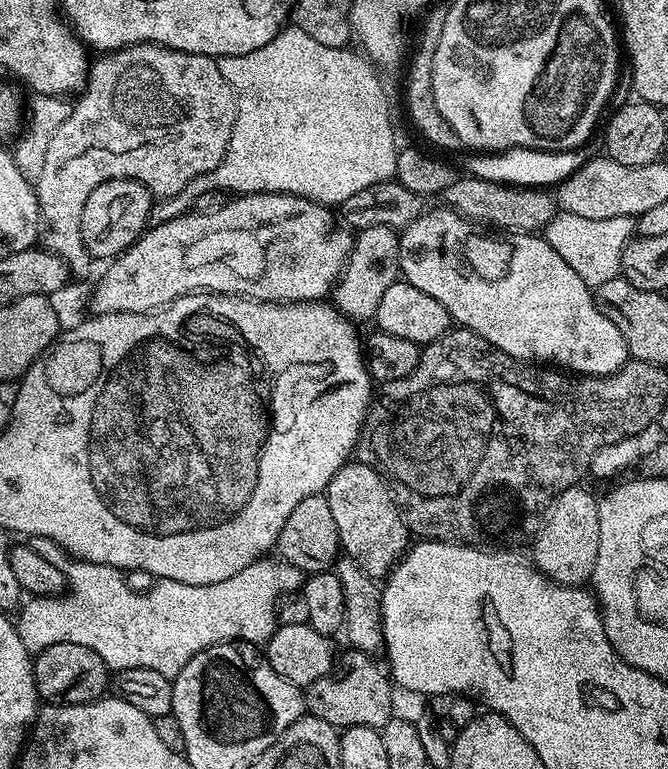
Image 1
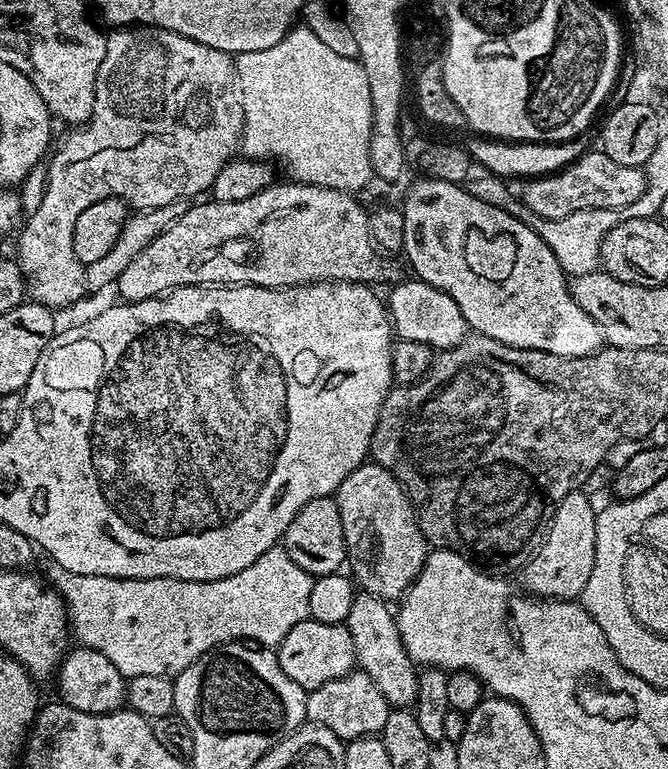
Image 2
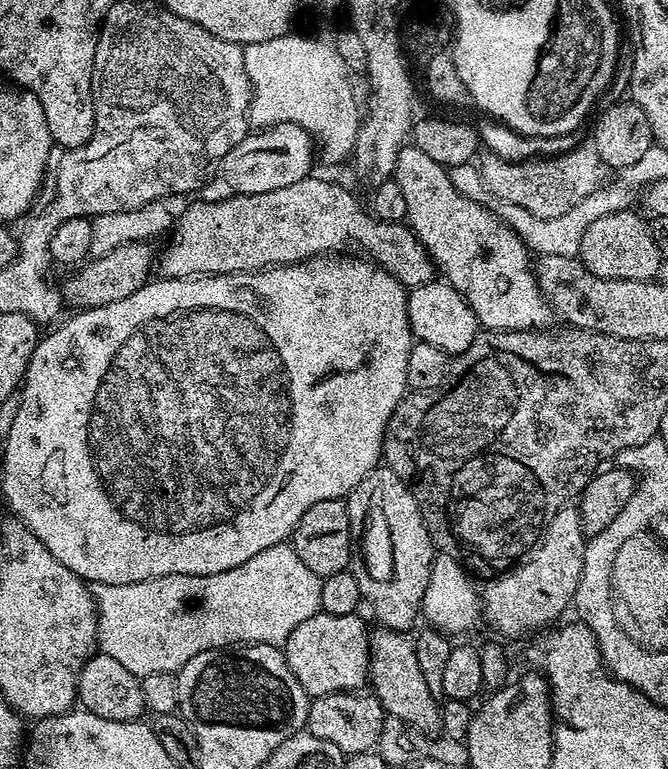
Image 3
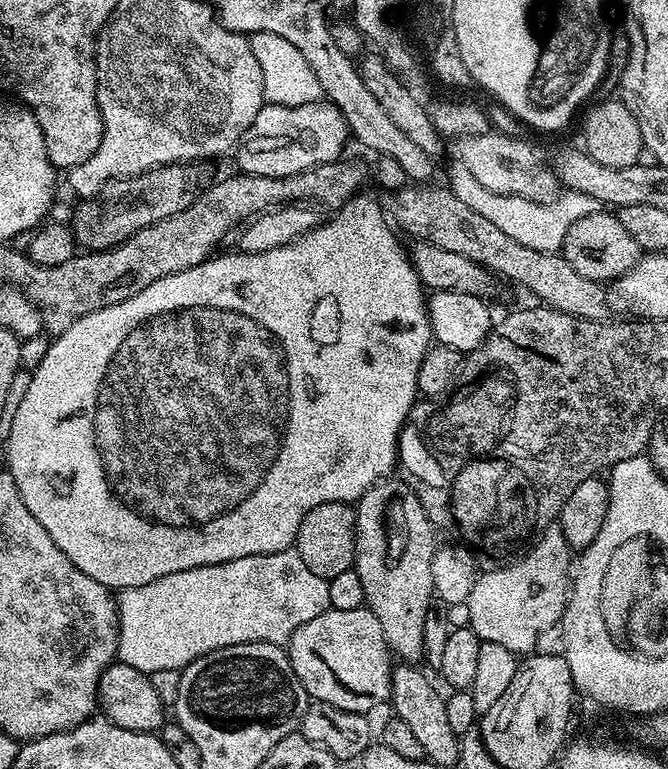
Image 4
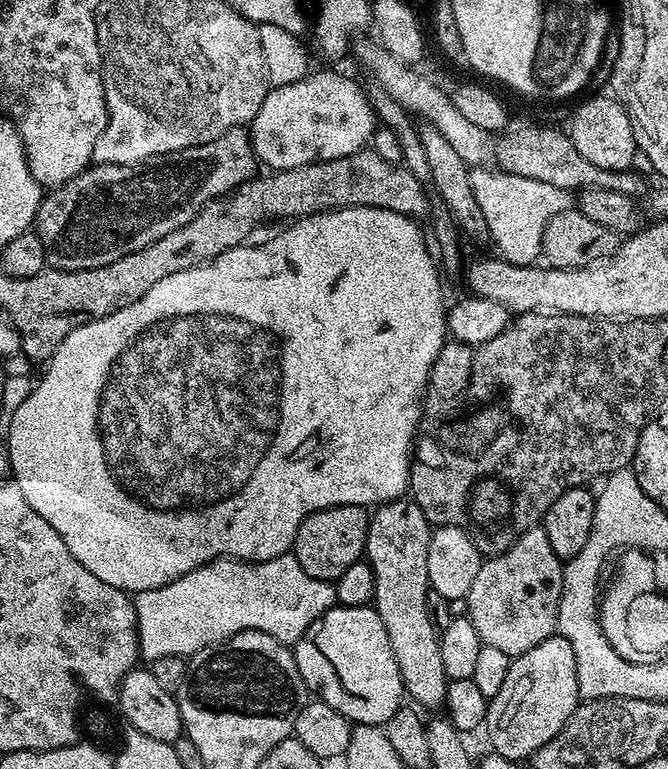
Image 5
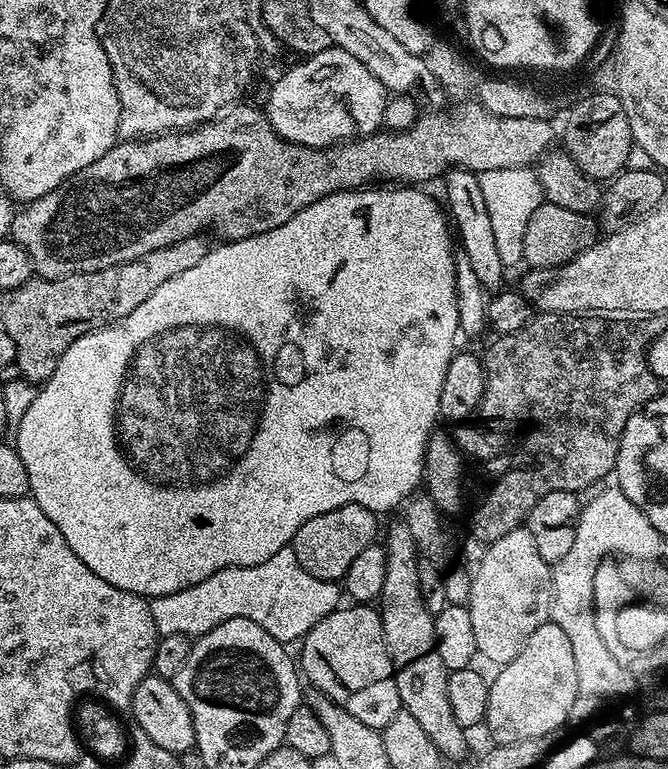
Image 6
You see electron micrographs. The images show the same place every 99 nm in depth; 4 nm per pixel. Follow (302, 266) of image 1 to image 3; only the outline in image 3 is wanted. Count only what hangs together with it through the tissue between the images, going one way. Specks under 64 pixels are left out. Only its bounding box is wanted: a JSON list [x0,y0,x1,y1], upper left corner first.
[158,174,434,289]

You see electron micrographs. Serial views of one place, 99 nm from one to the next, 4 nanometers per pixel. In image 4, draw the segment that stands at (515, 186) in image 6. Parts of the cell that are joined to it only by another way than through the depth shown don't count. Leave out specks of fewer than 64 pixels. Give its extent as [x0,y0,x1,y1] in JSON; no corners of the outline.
[446,158,602,253]

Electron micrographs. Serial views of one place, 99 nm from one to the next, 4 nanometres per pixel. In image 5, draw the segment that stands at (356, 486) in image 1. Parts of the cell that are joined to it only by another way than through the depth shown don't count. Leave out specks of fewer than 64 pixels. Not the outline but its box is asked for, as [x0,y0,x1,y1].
[364,499,449,709]

